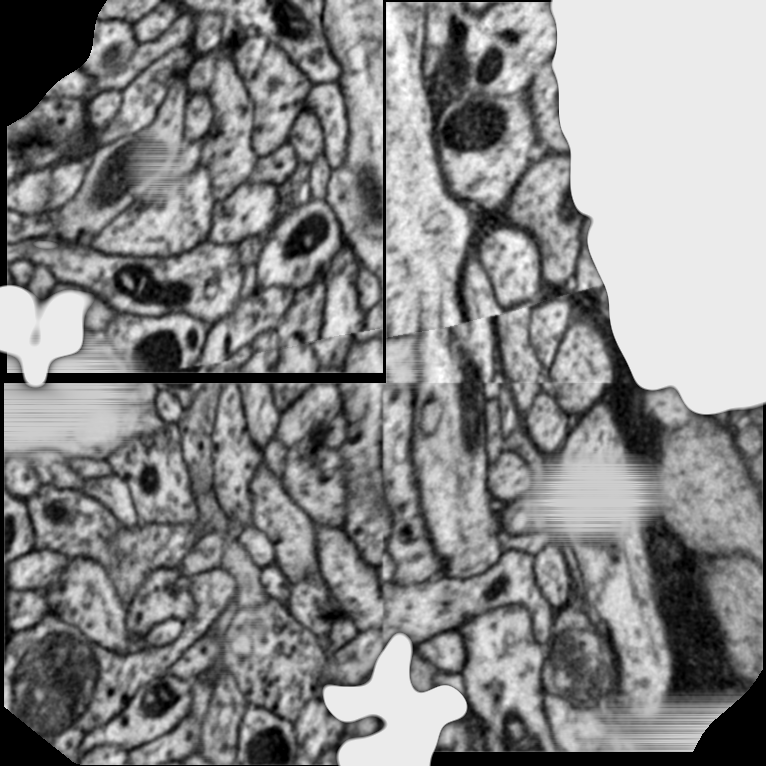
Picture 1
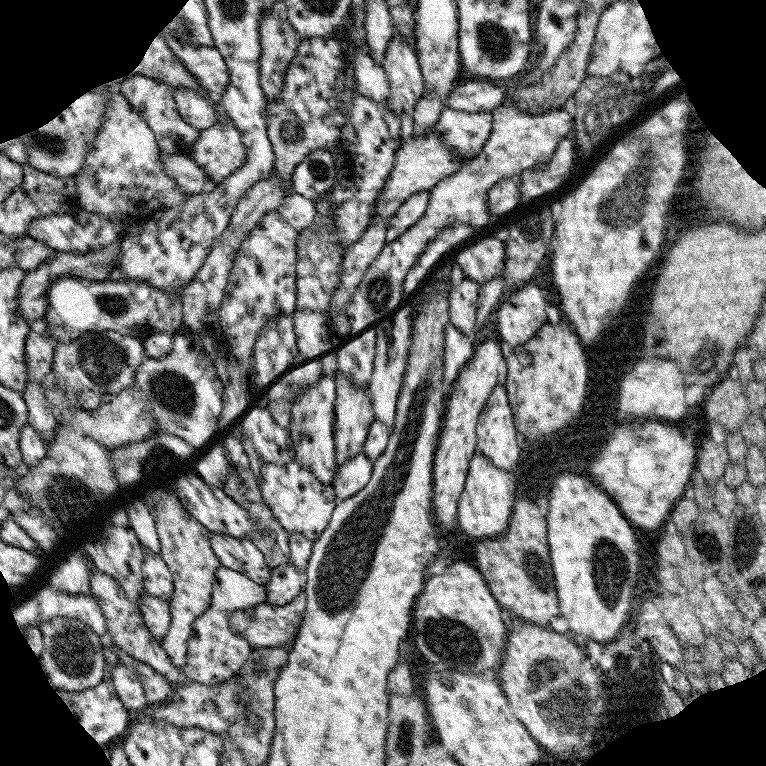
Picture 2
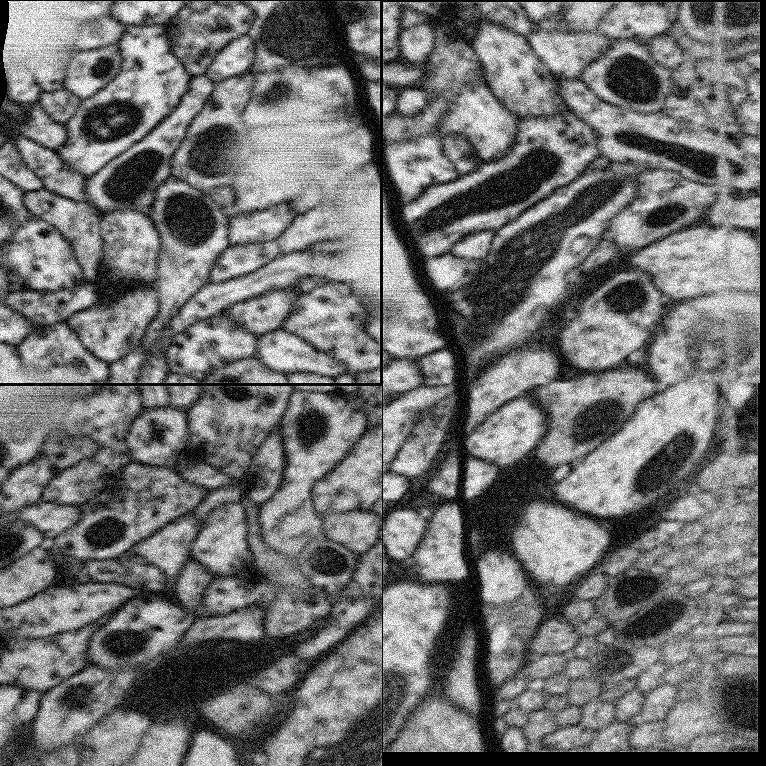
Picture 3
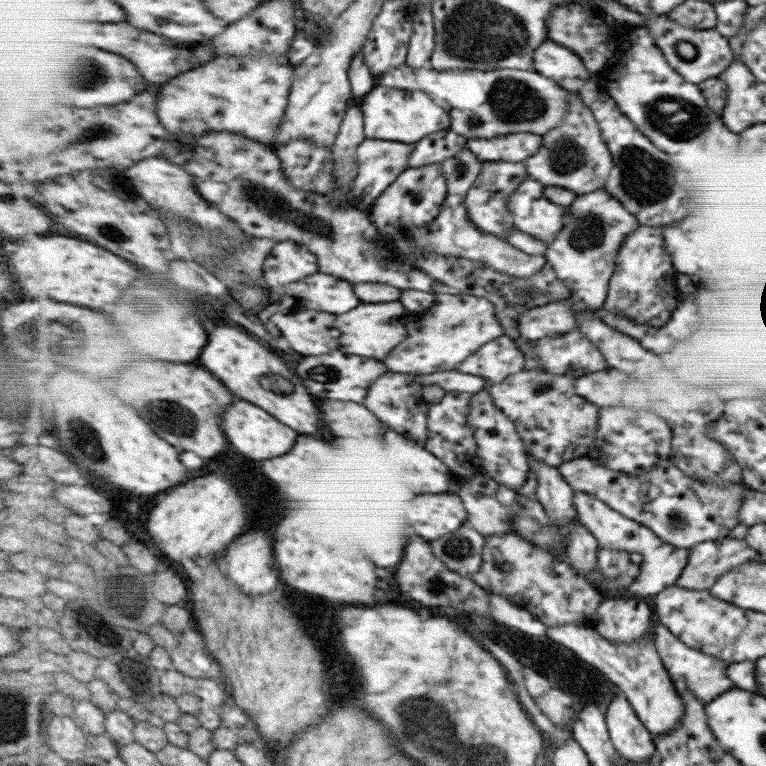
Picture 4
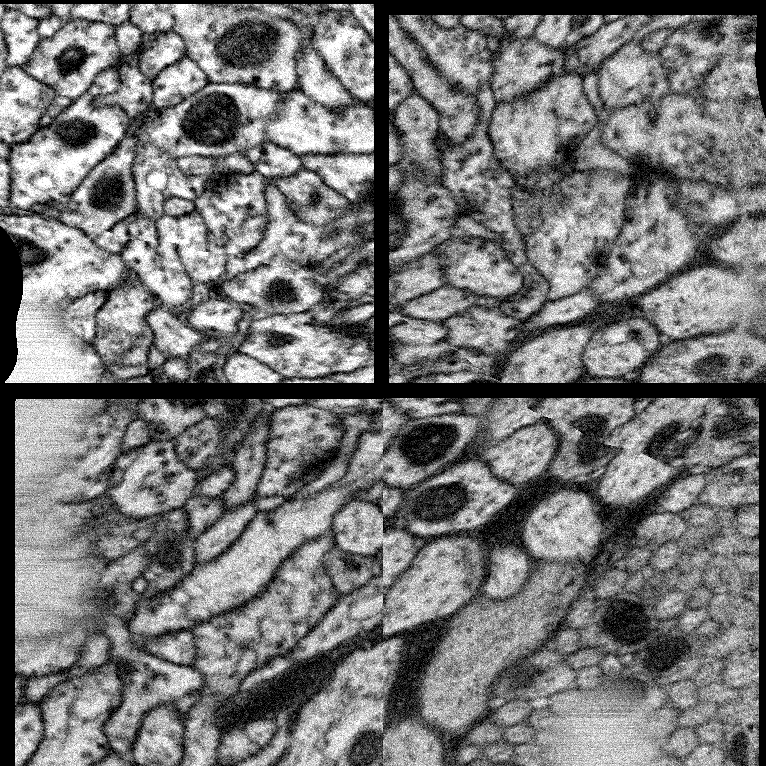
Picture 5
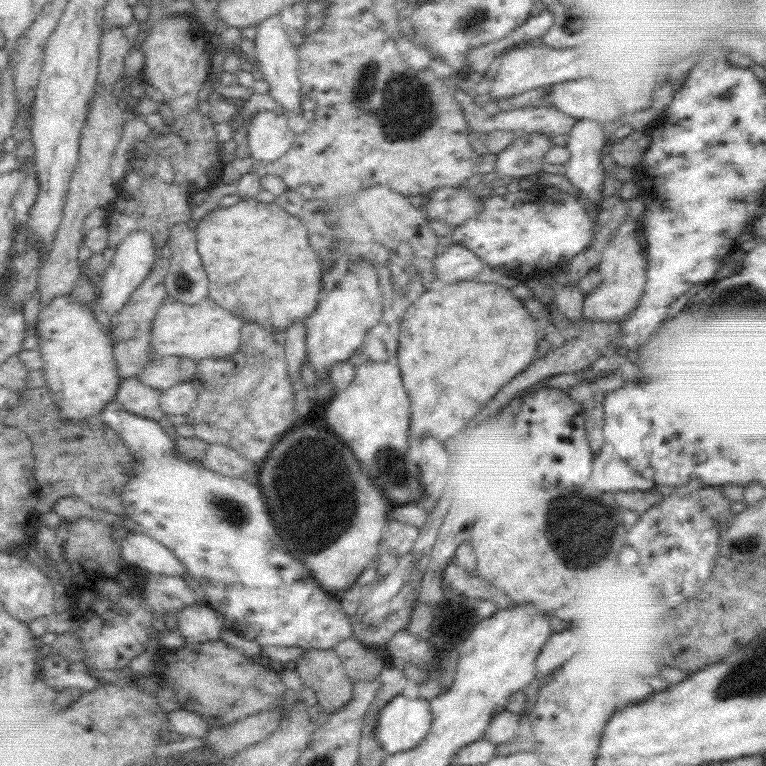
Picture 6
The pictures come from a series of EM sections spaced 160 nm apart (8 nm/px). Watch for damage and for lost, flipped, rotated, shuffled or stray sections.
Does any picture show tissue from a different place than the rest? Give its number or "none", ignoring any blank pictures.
6

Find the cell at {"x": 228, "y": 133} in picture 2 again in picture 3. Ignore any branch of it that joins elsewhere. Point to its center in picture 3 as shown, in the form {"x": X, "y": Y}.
{"x": 108, "y": 331}

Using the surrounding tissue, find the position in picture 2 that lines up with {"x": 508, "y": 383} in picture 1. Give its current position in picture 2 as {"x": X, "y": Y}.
{"x": 477, "y": 355}

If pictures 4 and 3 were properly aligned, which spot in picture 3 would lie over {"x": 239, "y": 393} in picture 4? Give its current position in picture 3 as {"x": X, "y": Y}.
{"x": 516, "y": 390}

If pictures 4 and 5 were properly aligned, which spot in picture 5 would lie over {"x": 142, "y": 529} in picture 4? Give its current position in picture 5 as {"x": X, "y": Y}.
{"x": 622, "y": 552}

